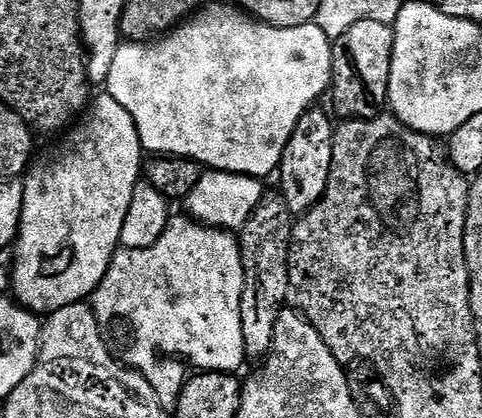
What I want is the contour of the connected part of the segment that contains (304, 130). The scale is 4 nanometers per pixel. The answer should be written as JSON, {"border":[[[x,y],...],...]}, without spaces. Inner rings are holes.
{"border":[[[315,107],[305,112],[280,163],[281,196],[291,213],[297,217],[307,214],[319,203],[328,187],[329,173],[332,171],[335,125],[325,112],[319,110],[320,108]]]}

